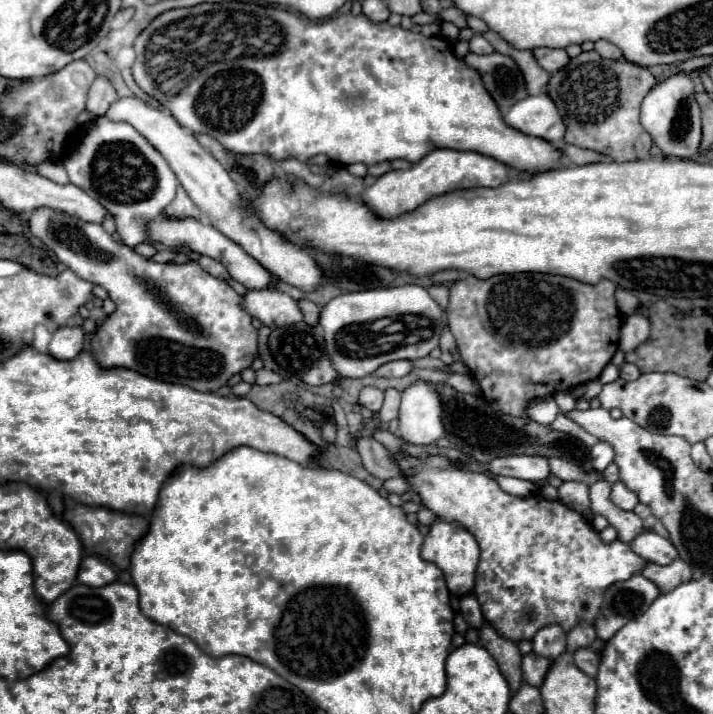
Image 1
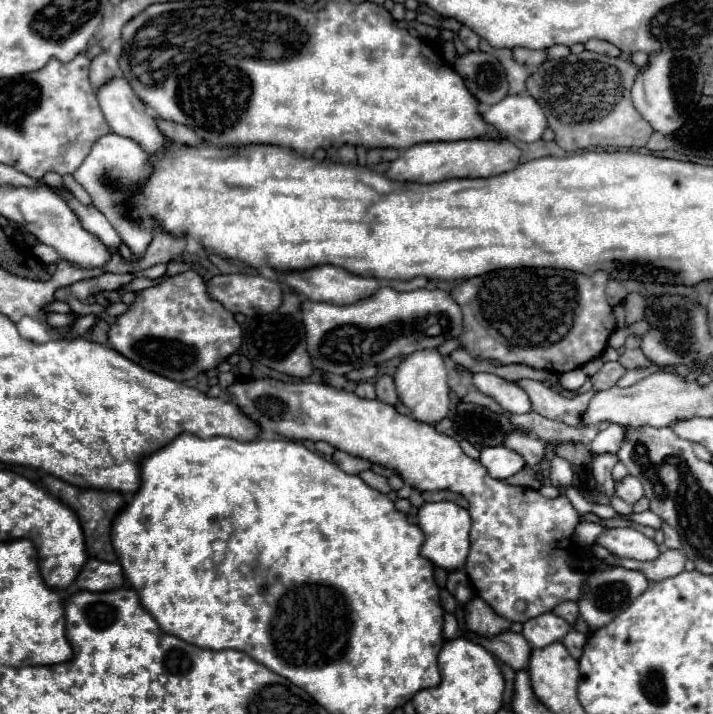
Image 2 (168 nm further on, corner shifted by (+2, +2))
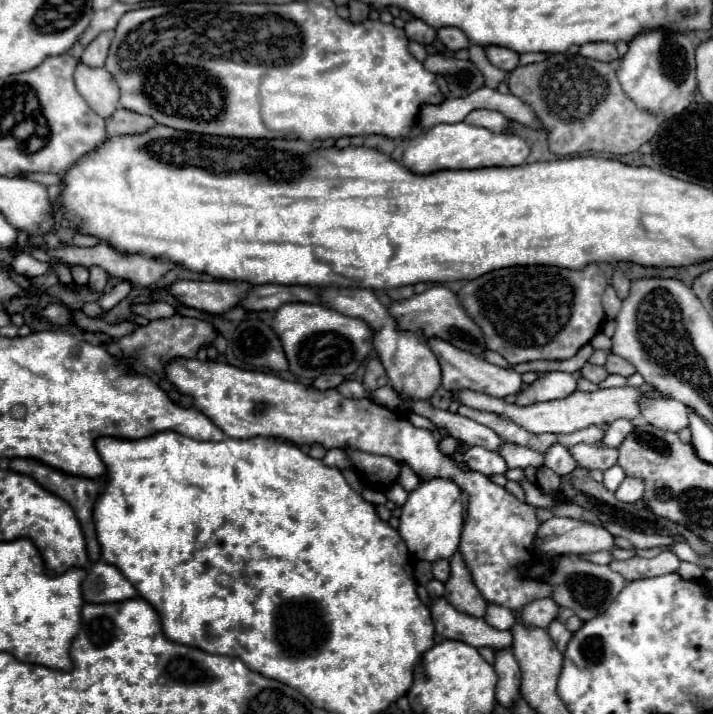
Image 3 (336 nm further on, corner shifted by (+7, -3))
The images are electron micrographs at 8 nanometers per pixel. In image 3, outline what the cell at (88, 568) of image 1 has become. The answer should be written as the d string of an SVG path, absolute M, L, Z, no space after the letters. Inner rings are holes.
M96 562L88 570L88 578L82 584L84 600L92 604L124 602L136 598L136 588L120 574L120 570L106 562Z

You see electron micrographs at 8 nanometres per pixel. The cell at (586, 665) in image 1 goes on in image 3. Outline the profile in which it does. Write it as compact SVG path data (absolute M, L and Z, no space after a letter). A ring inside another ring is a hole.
M552 620L552 622L550 622L548 634L550 634L550 638L554 640L554 644L556 644L556 648L558 648L560 652L564 652L564 646L568 644L568 638L572 638L572 632L570 632L560 620Z

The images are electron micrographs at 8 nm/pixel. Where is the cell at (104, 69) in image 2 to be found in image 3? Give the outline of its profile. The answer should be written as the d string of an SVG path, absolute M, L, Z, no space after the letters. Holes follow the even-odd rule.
M100 32L82 52L82 62L88 62L88 66L104 66L108 46L112 42L112 32Z

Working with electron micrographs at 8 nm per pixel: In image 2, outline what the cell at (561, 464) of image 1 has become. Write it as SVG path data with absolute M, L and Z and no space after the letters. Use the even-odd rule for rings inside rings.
M511 433L505 439L505 447L521 453L527 461L527 465L539 465L545 459L545 443L537 439L535 435L521 435L521 433Z

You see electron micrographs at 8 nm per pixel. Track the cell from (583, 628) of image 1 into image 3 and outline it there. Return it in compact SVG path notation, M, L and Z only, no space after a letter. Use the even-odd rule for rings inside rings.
M536 598L522 608L522 622L546 628L558 616L558 604L552 598Z

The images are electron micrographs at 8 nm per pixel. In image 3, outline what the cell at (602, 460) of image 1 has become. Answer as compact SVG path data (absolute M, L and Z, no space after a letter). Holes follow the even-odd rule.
M618 418L618 420L614 420L610 426L608 426L608 430L606 430L606 436L604 436L604 444L606 446L620 446L622 444L622 440L632 432L636 428L636 424L632 422L632 420L626 420L626 418Z

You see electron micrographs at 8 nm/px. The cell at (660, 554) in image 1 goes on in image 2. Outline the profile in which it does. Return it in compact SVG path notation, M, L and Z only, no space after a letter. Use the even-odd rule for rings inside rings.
M623 527L623 529L609 529L597 539L599 545L607 547L613 555L625 557L625 559L637 559L637 561L653 561L661 555L661 547L645 537L635 527Z

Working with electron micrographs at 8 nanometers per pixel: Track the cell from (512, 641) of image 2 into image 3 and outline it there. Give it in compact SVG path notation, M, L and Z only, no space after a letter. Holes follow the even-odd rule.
M434 598L430 604L434 628L438 634L450 640L462 640L474 648L490 646L494 650L508 648L512 644L512 634L500 632L488 626L482 618L458 612L446 598Z

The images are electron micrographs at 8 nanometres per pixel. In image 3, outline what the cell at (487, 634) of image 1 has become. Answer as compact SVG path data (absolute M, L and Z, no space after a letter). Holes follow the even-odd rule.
M460 550L450 558L450 578L444 584L444 598L460 612L482 618L486 612L486 600L476 588L472 574L460 554Z

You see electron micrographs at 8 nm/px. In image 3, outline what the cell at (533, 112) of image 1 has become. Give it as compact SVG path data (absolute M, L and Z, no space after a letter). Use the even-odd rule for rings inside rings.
M472 110L472 114L468 114L464 122L472 126L484 126L492 132L504 132L508 128L508 118L504 118L496 110Z

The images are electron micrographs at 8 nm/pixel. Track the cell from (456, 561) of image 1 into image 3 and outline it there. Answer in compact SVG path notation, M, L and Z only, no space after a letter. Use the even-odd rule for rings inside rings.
M430 478L422 480L418 488L408 494L406 504L402 506L398 532L414 558L434 562L438 558L450 558L458 550L464 526L460 492L458 484L448 478Z

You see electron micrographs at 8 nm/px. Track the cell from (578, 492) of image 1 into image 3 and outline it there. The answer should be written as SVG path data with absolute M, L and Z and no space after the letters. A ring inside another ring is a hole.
M552 444L546 452L544 452L544 466L554 470L558 476L566 476L570 474L578 462L572 458L570 450L562 444Z

